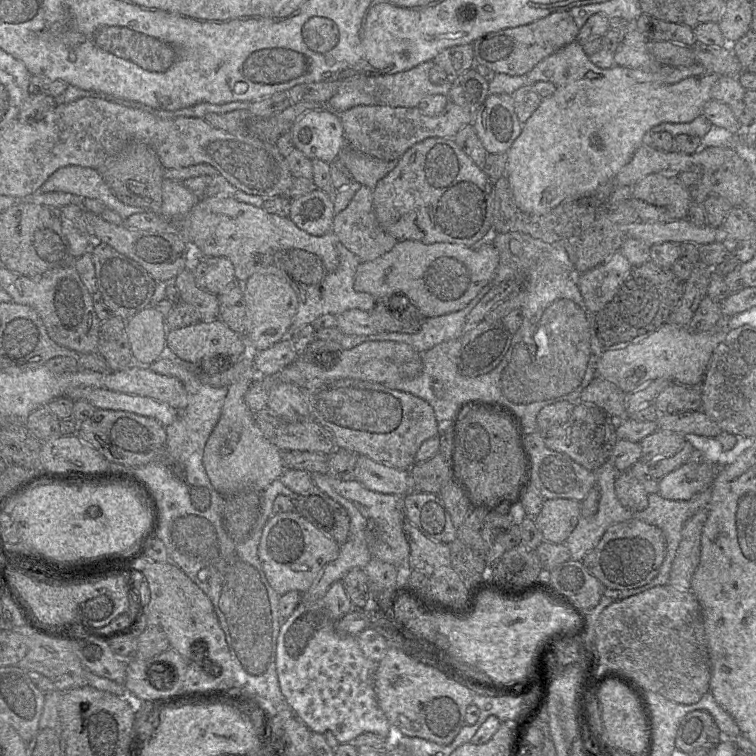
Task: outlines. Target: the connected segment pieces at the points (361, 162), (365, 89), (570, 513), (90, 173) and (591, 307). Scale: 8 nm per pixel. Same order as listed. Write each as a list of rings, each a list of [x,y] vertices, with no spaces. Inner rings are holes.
[[[344,147],[338,158],[353,176],[354,182],[367,186],[373,190],[378,181],[386,176],[397,161],[384,161],[361,154],[349,147]]]
[[[426,61],[410,70],[390,75],[376,76],[352,76],[343,81],[337,93],[328,101],[337,112],[346,111],[359,105],[388,105],[392,107],[417,107],[420,101],[431,92],[444,92],[454,82],[448,75],[448,79],[442,84],[434,84],[429,79],[429,71],[434,61]]]
[[[546,499],[534,523],[547,542],[565,543],[581,516],[581,502],[571,499]]]
[[[76,165],[66,166],[54,172],[41,186],[42,192],[65,192],[82,199],[96,199],[106,208],[117,212],[125,220],[129,216],[146,212],[142,207],[122,203],[108,187],[96,169]]]
[[[615,252],[607,261],[577,275],[577,284],[587,310],[596,314],[611,302],[632,269],[628,259]]]

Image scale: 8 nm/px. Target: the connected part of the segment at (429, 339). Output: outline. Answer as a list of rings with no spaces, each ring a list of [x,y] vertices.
[[[499,255],[499,264],[494,273],[494,277],[464,309],[427,318],[424,320],[420,330],[413,334],[378,332],[372,335],[343,335],[339,341],[340,347],[343,350],[348,350],[369,341],[394,341],[408,344],[417,352],[422,353],[442,342],[460,337],[466,330],[466,318],[469,313],[482,300],[481,298],[494,287],[493,282],[499,273],[500,263],[501,258]]]

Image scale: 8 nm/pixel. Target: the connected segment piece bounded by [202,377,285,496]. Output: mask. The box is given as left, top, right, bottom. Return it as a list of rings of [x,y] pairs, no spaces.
[[[239,377],[236,382],[227,387],[221,416],[204,447],[203,466],[211,484],[222,496],[233,496],[244,490],[264,491],[273,481],[280,479],[285,471],[282,452],[262,435],[255,424],[254,413],[250,411],[245,402],[245,394],[250,385],[251,380]]]

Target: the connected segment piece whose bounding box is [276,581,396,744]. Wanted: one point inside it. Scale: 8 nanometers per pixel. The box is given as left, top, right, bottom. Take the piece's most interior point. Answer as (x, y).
(325, 678)

